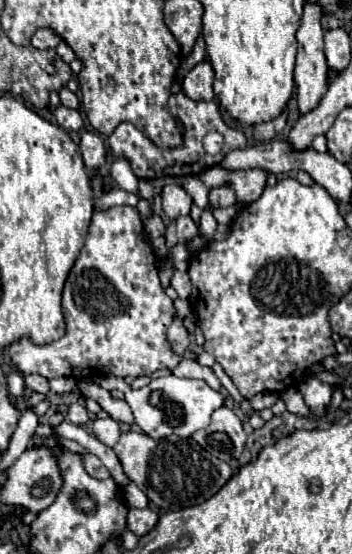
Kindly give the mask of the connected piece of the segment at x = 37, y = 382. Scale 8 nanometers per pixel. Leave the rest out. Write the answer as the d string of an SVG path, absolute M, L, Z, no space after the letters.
M27 375L25 377L25 387L29 391L37 391L37 393L47 393L49 391L49 381L41 375Z

